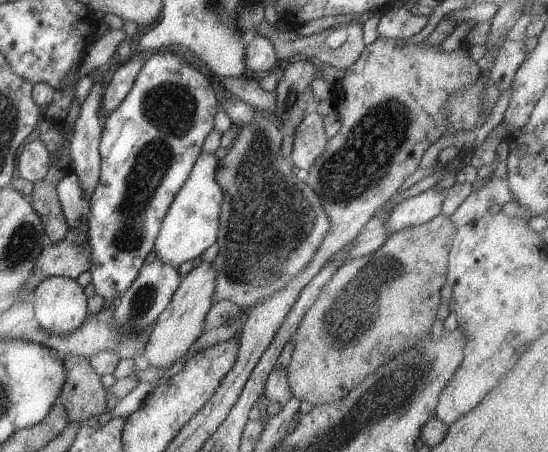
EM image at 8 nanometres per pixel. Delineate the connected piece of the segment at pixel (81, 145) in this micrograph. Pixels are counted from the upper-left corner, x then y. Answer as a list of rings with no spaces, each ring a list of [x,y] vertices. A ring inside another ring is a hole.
[[[102,69],[95,70],[92,75],[95,77],[97,83],[90,91],[88,97],[80,107],[80,115],[74,123],[73,132],[69,139],[69,159],[71,162],[70,169],[78,177],[80,186],[85,194],[85,205],[83,210],[87,210],[88,199],[93,195],[94,189],[98,186],[99,176],[101,173],[101,156],[99,155],[99,144],[101,141],[102,119],[100,119],[101,102],[103,99],[103,74]]]

